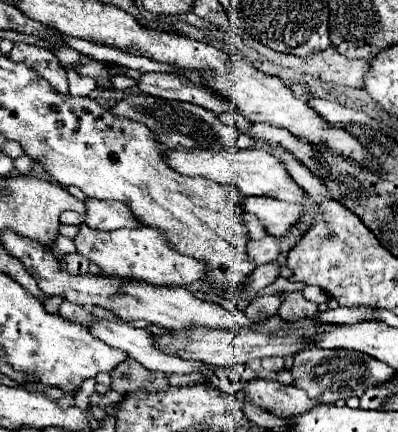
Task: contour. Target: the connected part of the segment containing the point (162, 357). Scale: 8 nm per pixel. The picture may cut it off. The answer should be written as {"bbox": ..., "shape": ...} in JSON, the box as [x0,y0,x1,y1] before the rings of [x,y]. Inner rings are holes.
{"bbox":[88,316,206,374],"shape":[[[92,316],[92,318],[96,320],[96,324],[88,326],[88,332],[92,332],[92,336],[96,336],[98,340],[102,340],[108,346],[128,352],[130,358],[138,360],[148,370],[156,370],[156,372],[164,372],[164,374],[174,374],[174,372],[190,374],[190,372],[198,372],[202,366],[206,366],[202,362],[164,354],[154,344],[152,334],[148,330],[134,328],[134,326],[130,326],[126,322],[118,322],[118,320],[106,320],[106,318],[98,318],[98,316]]]}

